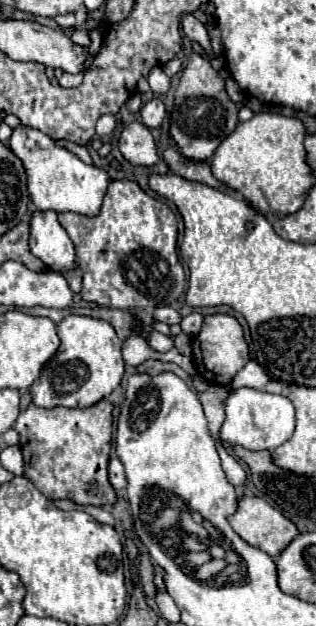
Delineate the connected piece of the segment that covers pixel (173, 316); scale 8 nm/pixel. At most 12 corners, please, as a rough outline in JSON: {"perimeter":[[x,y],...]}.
{"perimeter":[[171,306],[157,308],[153,314],[159,322],[179,324],[181,314]]}

